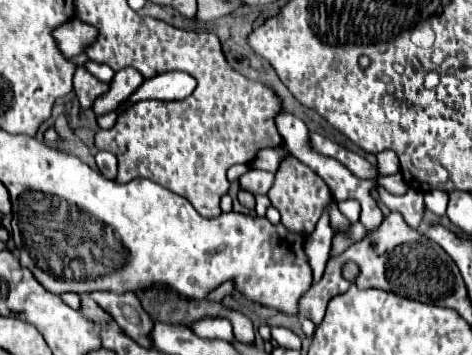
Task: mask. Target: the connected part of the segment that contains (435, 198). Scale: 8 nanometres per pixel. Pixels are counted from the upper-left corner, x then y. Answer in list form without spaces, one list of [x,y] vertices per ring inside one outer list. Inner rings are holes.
[[[439,189],[424,194],[425,207],[427,207],[427,209],[431,209],[435,215],[445,215],[448,201],[448,193]]]

